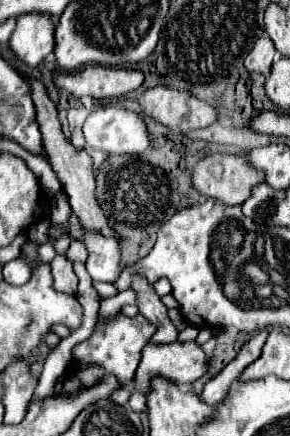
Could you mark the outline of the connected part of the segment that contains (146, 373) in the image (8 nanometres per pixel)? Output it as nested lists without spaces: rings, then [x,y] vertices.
[[[174,341],[174,343],[168,343],[168,345],[148,343],[144,347],[142,361],[140,361],[140,367],[136,371],[136,383],[138,383],[138,389],[142,393],[148,393],[148,379],[152,379],[156,375],[162,375],[162,377],[182,385],[182,383],[194,383],[196,379],[206,375],[206,371],[208,371],[208,357],[204,355],[202,347],[196,341],[186,341],[186,343]]]

